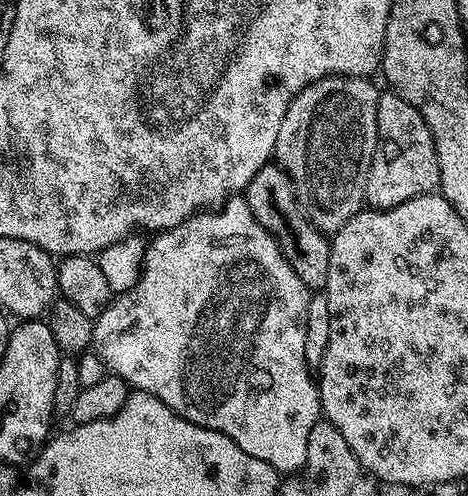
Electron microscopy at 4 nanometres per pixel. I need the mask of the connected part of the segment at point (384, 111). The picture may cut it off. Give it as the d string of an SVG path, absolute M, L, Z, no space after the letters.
M394 92L380 93L377 104L379 139L373 152L373 164L365 184L365 202L377 210L397 208L405 200L413 200L422 194L438 191L439 169L437 152L433 148L433 136L421 120L421 112Z

